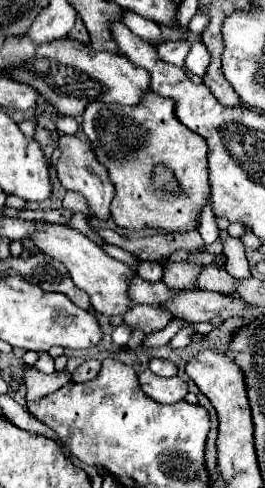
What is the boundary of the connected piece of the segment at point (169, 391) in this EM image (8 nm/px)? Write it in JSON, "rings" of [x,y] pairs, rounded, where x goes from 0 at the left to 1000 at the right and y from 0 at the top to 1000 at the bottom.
{"rings":[[[536,760],[521,768],[536,801],[596,826],[672,826],[709,805],[702,785],[679,773],[596,773],[574,760]]]}

